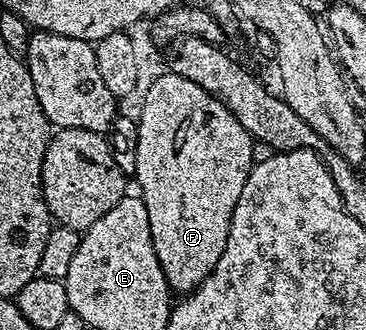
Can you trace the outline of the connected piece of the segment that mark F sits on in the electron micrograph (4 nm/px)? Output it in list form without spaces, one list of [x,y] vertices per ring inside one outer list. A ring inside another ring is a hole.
[[[166,71],[163,77],[158,77],[146,89],[146,98],[142,101],[142,110],[136,113],[138,130],[140,131],[140,143],[136,147],[136,171],[133,176],[138,180],[137,192],[142,198],[144,207],[148,207],[148,227],[152,231],[152,243],[156,247],[156,259],[160,259],[160,267],[168,279],[171,290],[179,294],[189,295],[200,287],[208,279],[208,275],[220,263],[220,255],[224,255],[224,243],[228,243],[228,231],[230,230],[230,220],[232,211],[236,211],[236,203],[240,203],[240,191],[244,191],[244,183],[248,179],[250,170],[254,168],[254,138],[240,127],[236,115],[228,111],[228,107],[220,100],[214,97],[204,87],[196,87],[192,79],[184,79],[180,75]]]

